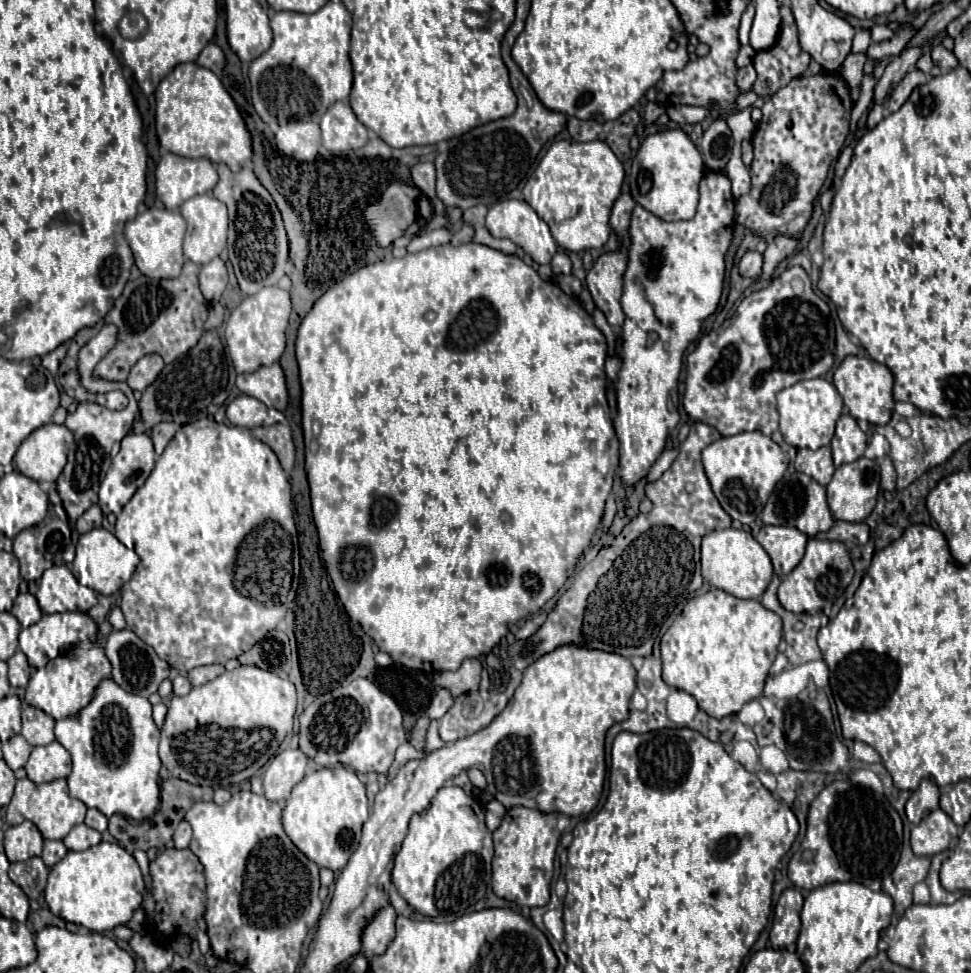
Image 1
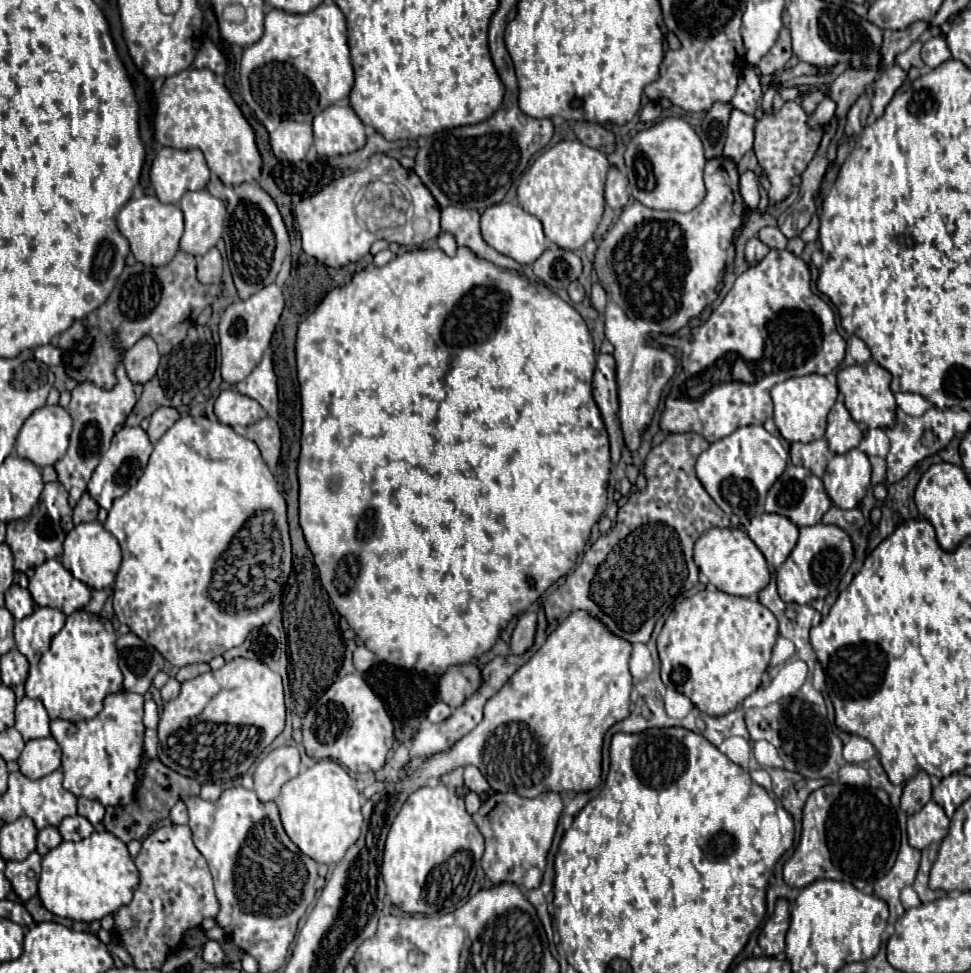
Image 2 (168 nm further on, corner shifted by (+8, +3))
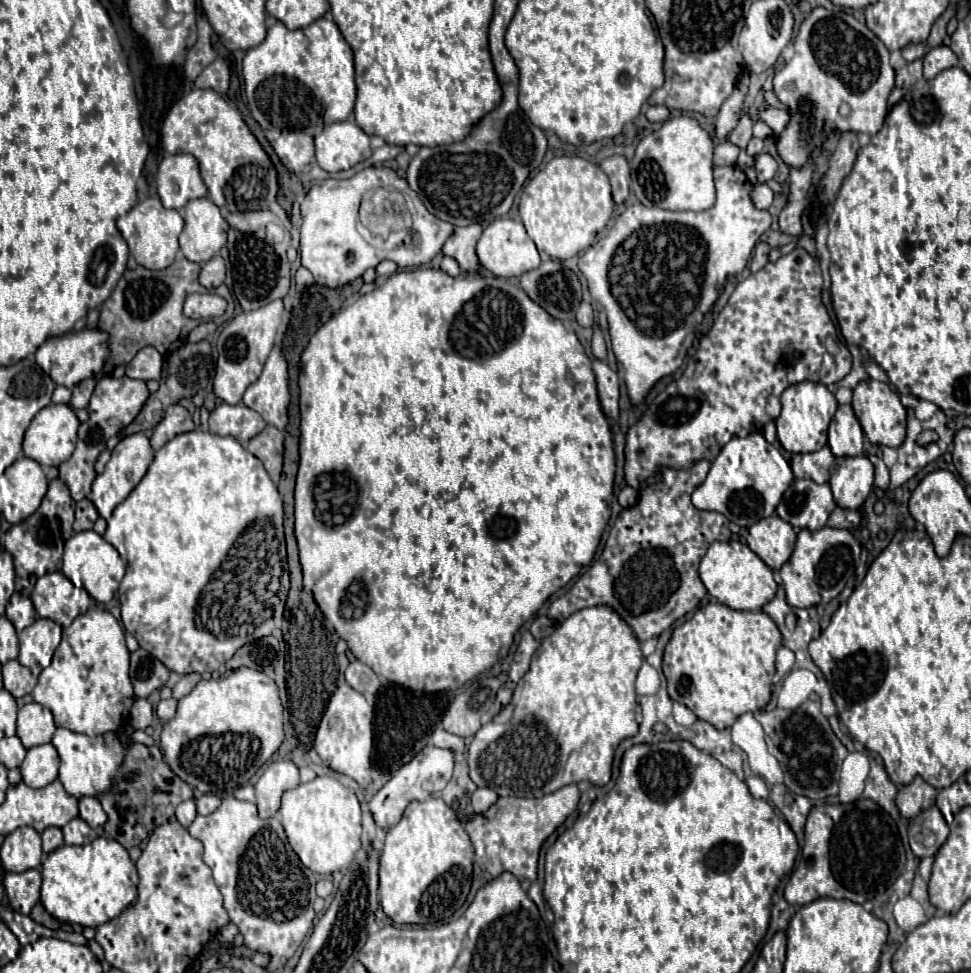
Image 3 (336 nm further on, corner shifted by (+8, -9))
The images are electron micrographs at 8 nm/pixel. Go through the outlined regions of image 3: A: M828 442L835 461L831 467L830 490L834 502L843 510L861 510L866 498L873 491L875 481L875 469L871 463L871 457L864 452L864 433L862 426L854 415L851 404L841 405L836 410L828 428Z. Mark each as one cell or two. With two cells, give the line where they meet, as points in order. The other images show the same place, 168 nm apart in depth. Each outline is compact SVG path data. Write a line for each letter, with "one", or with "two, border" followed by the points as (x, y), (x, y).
A: two, border (864, 454), (849, 455), (835, 457)

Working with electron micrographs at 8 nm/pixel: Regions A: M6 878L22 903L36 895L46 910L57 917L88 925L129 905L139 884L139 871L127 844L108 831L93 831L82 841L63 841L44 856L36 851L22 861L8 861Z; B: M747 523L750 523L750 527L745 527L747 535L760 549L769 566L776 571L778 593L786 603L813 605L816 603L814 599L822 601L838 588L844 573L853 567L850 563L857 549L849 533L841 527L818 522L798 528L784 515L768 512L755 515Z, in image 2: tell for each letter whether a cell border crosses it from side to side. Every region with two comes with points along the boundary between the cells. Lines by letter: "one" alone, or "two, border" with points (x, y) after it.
A: two, border (42, 856), (37, 880), (38, 894)
B: two, border (799, 528), (795, 544), (781, 565), (775, 570)

